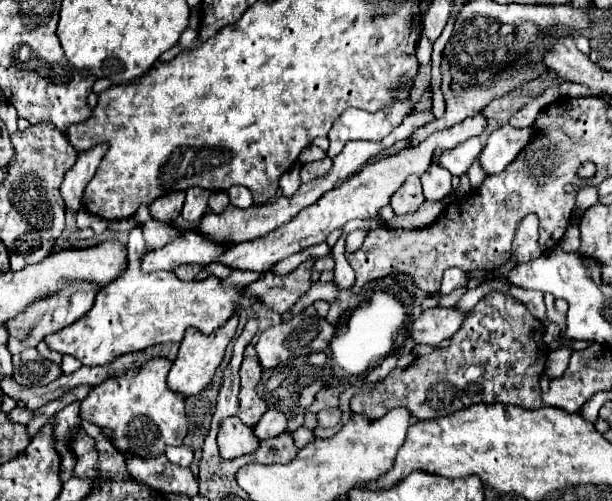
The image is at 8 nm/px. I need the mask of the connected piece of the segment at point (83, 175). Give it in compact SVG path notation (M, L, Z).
M100 142L90 150L80 152L76 164L66 172L60 192L66 206L72 208L74 212L82 208L82 192L96 174L96 168L100 166L100 160L104 158L106 152L108 152L108 142Z

